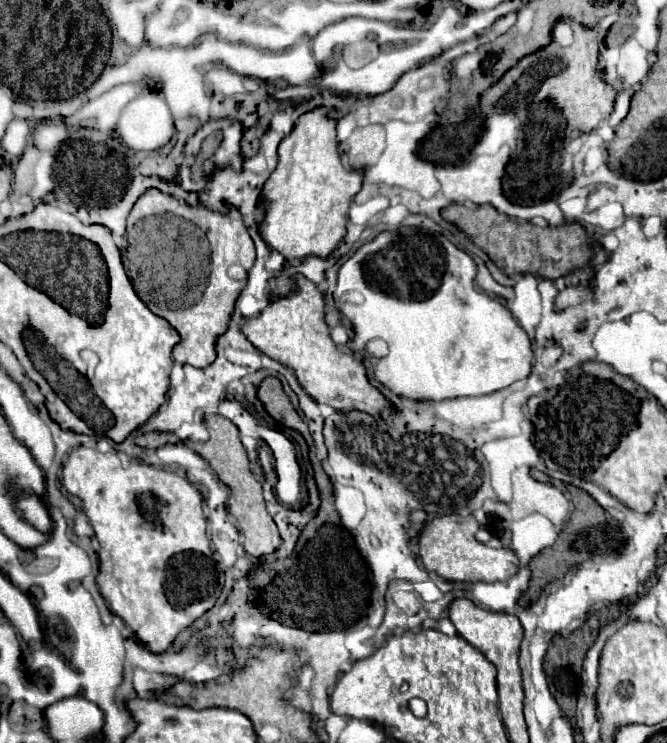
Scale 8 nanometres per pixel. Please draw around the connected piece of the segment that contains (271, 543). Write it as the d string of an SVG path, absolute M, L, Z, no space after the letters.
M203 414L203 422L209 430L209 440L195 444L193 450L199 452L209 462L209 466L219 476L219 482L223 482L223 484L227 484L227 488L231 488L231 496L227 500L227 506L229 506L229 512L237 518L245 552L251 556L271 554L281 544L281 538L279 538L275 522L271 520L271 516L265 510L261 482L253 476L253 472L249 468L249 458L247 458L247 452L239 440L235 426L219 414Z

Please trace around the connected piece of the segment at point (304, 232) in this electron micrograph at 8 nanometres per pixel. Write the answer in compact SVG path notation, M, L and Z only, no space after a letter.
M317 106L299 116L295 128L281 140L279 144L279 164L265 182L263 196L267 200L267 216L261 224L263 240L273 248L279 250L285 260L305 258L305 256L321 256L327 258L341 238L345 236L345 218L353 196L359 192L363 182L363 170L349 168L341 162L339 142L337 142L337 118L331 116L335 108Z

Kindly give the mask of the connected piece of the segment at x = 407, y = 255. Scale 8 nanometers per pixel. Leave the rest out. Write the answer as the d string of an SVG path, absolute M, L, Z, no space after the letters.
M403 226L395 232L379 232L373 240L369 240L367 244L363 244L361 248L357 248L357 252L339 268L337 274L337 288L333 292L333 300L337 310L341 312L343 320L349 320L349 324L353 326L353 338L349 338L347 348L357 352L361 346L365 346L367 340L371 338L383 338L389 344L389 356L375 360L373 362L373 372L375 378L387 386L393 394L409 398L409 400L449 400L449 398L459 398L459 396L483 396L483 394L491 394L495 390L507 388L509 384L523 380L529 376L531 372L531 362L533 362L533 350L531 350L531 342L527 338L527 334L523 332L523 328L513 320L511 312L503 306L502 302L496 298L491 298L485 292L479 292L475 288L475 280L467 276L467 258L471 258L467 252L463 252L461 248L457 248L453 242L449 242L443 234L437 232L427 232L421 228L411 228L411 226Z

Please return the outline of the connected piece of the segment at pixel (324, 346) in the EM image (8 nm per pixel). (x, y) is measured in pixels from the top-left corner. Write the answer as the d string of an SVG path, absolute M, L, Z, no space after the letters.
M295 274L293 280L295 288L287 296L271 300L259 316L247 318L241 332L257 350L291 368L305 392L317 402L329 404L335 410L363 410L369 414L381 412L381 408L387 406L387 400L369 384L363 362L343 354L329 338L323 312L325 302L317 286L301 274Z

